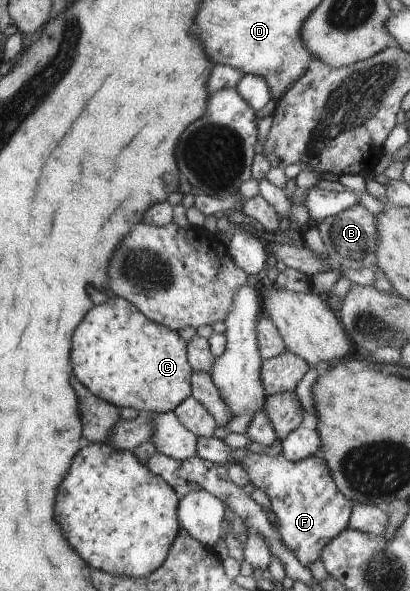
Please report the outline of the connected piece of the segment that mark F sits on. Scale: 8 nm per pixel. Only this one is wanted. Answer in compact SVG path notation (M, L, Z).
M252 452L241 460L240 465L247 471L250 484L269 497L284 546L307 568L320 560L321 550L330 539L348 528L355 502L337 489L319 453L299 461L289 461L282 454L267 456Z

